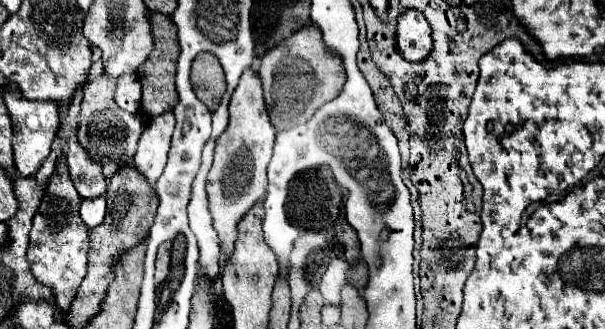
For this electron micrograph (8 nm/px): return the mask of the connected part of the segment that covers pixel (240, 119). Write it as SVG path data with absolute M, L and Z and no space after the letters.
M246 70L240 78L238 88L232 94L230 122L228 122L228 128L216 138L214 164L206 180L210 216L220 240L220 254L222 254L220 266L224 266L234 252L234 242L238 238L238 222L244 218L244 214L248 214L248 210L256 202L262 202L268 194L266 166L272 158L274 134L276 132L270 124L270 118L264 106L260 78L252 70Z

